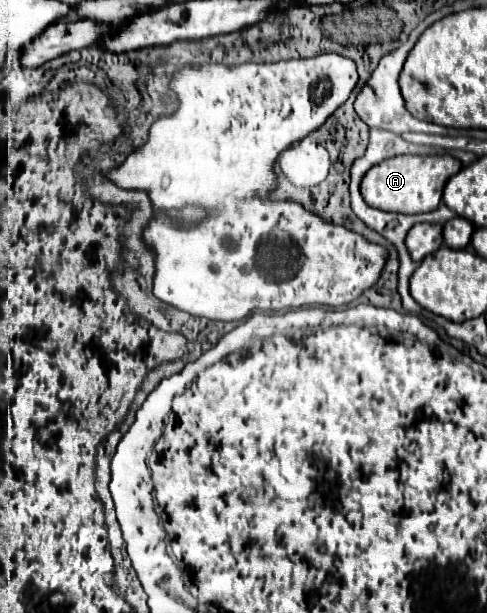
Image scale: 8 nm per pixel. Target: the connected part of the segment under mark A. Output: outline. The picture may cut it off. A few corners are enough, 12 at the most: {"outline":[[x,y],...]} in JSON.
{"outline":[[394,156],[362,178],[368,206],[420,214],[462,168],[454,156]]}

